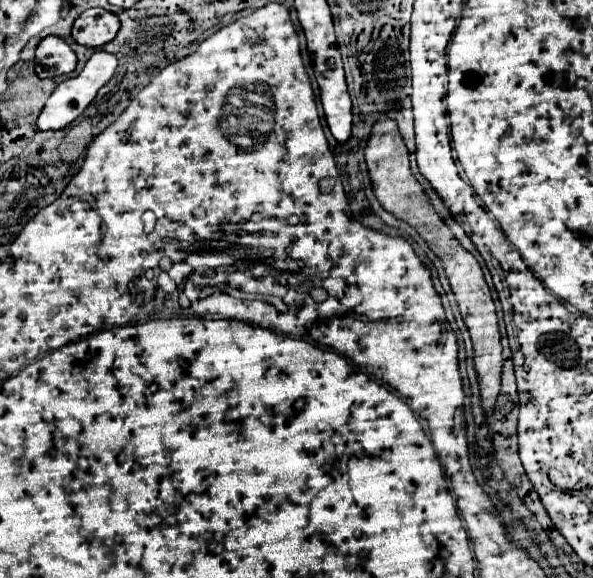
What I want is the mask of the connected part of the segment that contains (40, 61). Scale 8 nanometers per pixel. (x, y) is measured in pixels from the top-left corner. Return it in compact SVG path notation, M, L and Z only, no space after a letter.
M44 37L36 47L36 75L40 79L58 77L74 71L76 55L60 37Z

